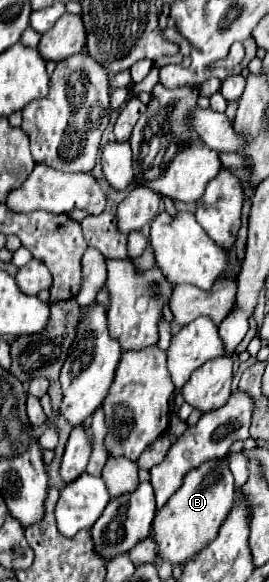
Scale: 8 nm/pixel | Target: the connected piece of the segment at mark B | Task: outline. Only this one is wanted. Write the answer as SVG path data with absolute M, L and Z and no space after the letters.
M228 456L208 460L198 468L190 470L184 476L180 490L176 490L176 494L166 502L166 506L156 512L152 530L158 542L158 556L170 560L172 564L182 564L188 558L192 558L196 552L200 552L208 542L216 538L220 524L234 506L234 500L236 486L234 476L228 468Z

